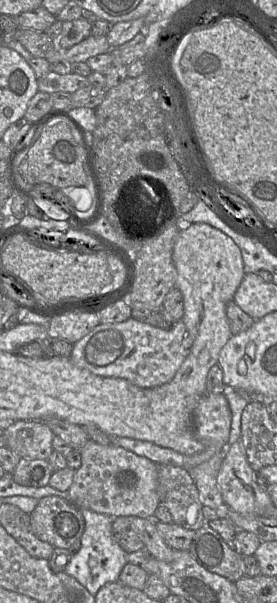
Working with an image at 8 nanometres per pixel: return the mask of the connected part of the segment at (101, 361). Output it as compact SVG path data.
M133 317L119 323L100 323L73 344L70 359L95 375L123 378L138 387L152 388L169 382L184 362L186 356L182 342L186 332L182 319L169 329L152 326Z

